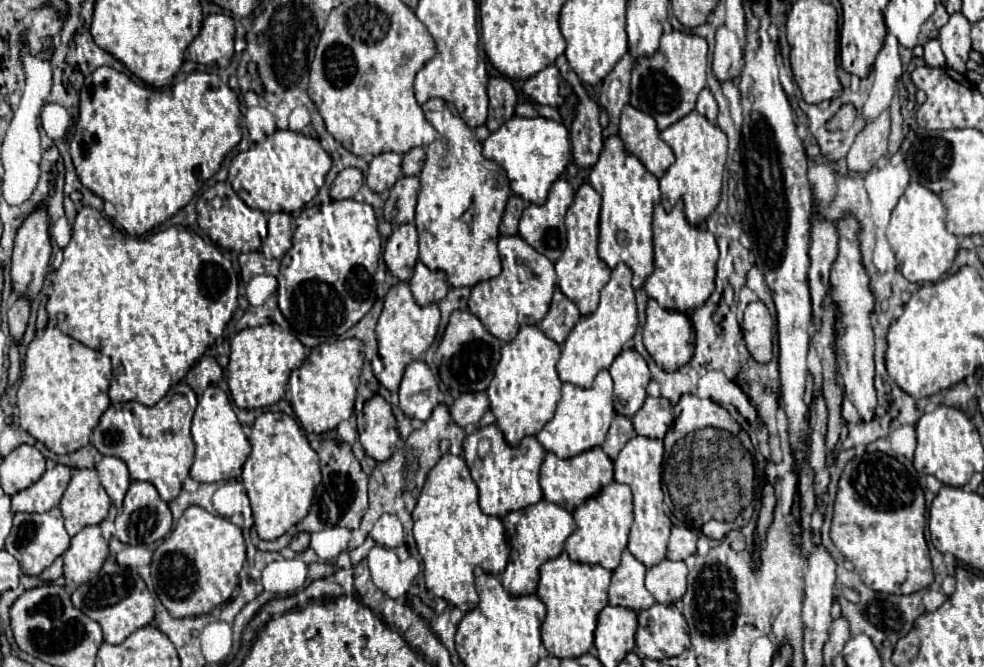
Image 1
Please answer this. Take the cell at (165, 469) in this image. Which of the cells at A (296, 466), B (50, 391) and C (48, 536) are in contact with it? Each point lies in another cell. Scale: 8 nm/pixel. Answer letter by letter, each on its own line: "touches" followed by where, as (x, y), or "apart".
A: apart
B: touches (98, 421)
C: apart

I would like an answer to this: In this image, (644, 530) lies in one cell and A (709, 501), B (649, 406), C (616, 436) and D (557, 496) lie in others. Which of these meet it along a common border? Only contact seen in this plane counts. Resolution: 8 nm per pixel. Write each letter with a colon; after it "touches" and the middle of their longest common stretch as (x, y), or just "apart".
A: touches (661, 474)
B: touches (649, 437)
C: touches (623, 447)
D: touches (612, 470)

